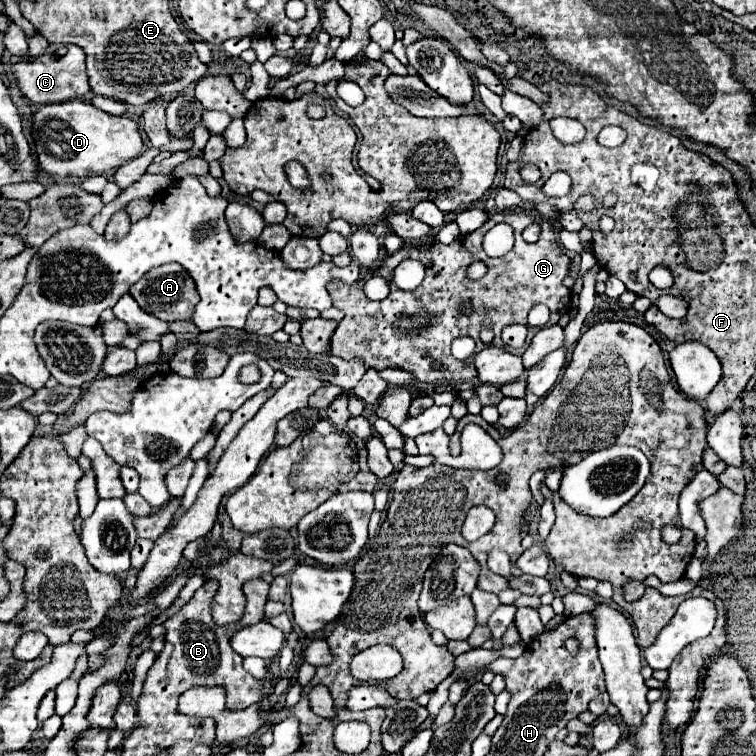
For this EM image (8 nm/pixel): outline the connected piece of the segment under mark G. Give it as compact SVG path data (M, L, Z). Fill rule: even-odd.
M537 211L535 213L495 213L481 229L457 237L453 243L443 245L439 239L431 237L425 241L429 245L427 251L421 251L415 243L405 243L405 247L385 259L385 265L377 269L375 275L381 275L389 281L391 293L383 301L371 301L363 293L363 281L355 281L355 285L347 285L341 281L331 281L327 285L329 295L333 297L333 305L345 311L343 321L339 321L337 331L331 339L331 355L343 357L343 359L363 359L373 369L403 369L413 375L415 381L443 385L443 383L461 383L475 379L475 365L473 357L469 361L457 361L451 355L451 341L459 335L469 335L475 339L475 353L481 351L485 345L479 339L479 331L483 327L489 327L495 331L493 345L511 351L513 347L505 345L501 341L503 327L511 323L523 323L527 325L527 313L533 305L545 303L551 311L551 317L547 325L555 325L563 313L571 309L571 289L563 285L563 279L569 275L571 259L563 253L559 245L559 235L555 225L549 219L543 219ZM499 221L505 221L515 231L515 247L503 255L503 257L489 257L481 243L483 235L497 225ZM531 223L539 223L543 227L541 237L537 243L527 243L523 239L523 229ZM405 259L417 259L425 267L425 279L415 291L401 291L393 283L393 269L405 261ZM475 261L481 261L487 265L487 273L483 279L471 281L465 273L467 267ZM461 303L471 303L471 313L463 315L459 311ZM401 315L433 315L433 325L411 333L403 333L401 329L393 327L393 323ZM433 363L441 363L441 369L433 369Z

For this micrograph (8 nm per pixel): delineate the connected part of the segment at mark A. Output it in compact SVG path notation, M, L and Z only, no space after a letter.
M167 263L167 265L159 265L157 269L147 271L135 285L131 285L129 295L139 303L139 307L143 311L147 311L167 323L189 319L193 315L195 305L199 303L195 283L193 283L191 275L179 263Z

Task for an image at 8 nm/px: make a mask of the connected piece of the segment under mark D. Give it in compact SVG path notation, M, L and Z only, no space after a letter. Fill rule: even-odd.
M83 99L43 105L33 113L33 143L43 171L59 177L91 177L119 169L143 151L139 127L129 117L109 115Z

